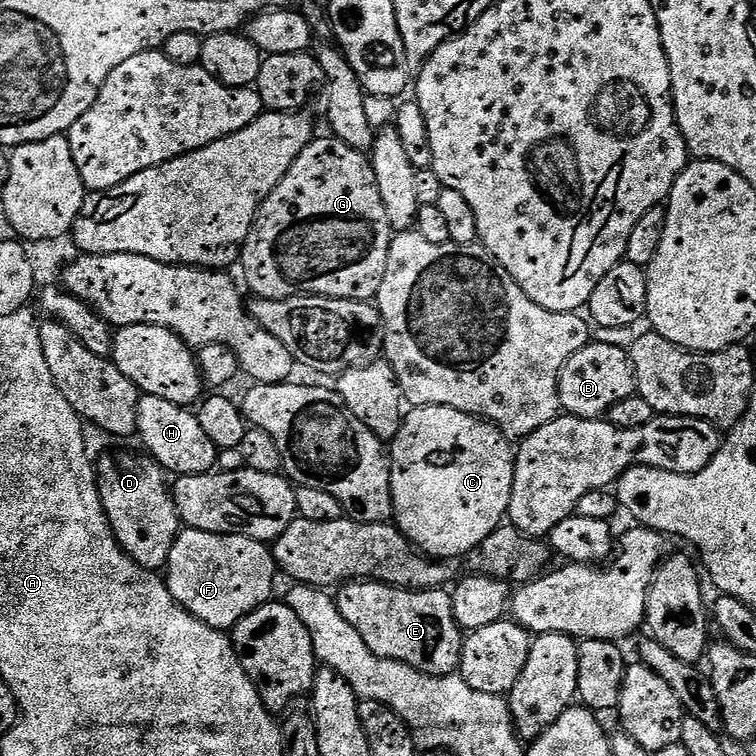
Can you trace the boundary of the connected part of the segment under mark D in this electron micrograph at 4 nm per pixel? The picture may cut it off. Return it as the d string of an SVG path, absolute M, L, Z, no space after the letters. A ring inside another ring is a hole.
M124 452L121 456L104 456L95 461L96 485L102 498L102 510L106 510L106 518L112 527L114 538L122 546L122 550L138 566L151 572L167 569L170 550L182 531L179 512L175 506L173 489L170 487L169 473L157 460L147 454L135 456L132 452Z

